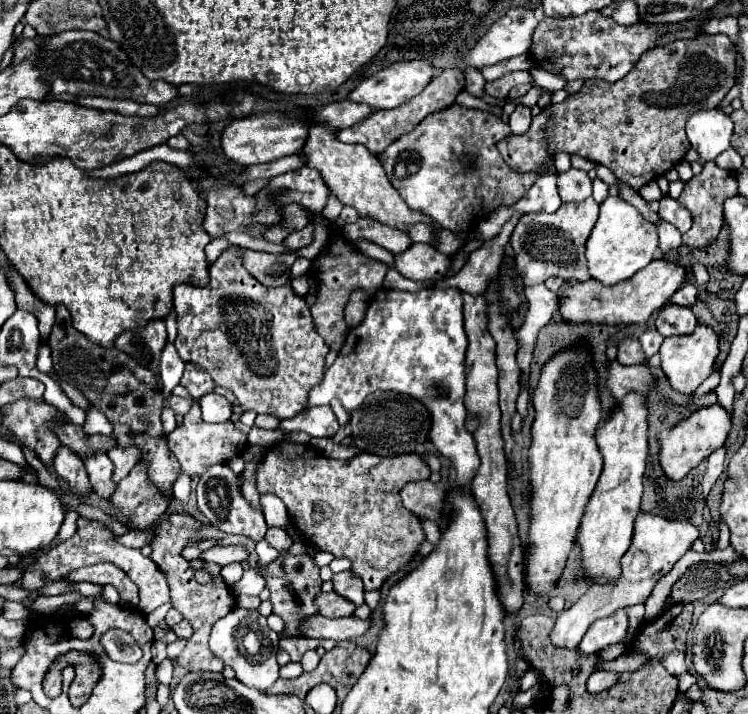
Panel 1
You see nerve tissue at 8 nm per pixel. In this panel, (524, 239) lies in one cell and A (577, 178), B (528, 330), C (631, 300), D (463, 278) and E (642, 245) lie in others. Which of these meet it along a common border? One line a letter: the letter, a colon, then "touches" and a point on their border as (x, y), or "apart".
A: touches (577, 202)
B: touches (535, 284)
C: touches (578, 280)
D: touches (513, 230)
E: touches (587, 240)

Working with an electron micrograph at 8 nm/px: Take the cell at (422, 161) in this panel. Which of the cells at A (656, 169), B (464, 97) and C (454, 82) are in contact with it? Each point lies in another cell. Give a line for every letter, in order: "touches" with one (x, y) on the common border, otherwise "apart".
A: touches (507, 164)
B: touches (471, 107)
C: touches (415, 127)

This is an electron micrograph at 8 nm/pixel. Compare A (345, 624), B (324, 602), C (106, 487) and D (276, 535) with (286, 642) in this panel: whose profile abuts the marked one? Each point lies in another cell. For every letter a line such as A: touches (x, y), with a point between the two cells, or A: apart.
A: touches (309, 638)
B: apart
C: apart
D: apart

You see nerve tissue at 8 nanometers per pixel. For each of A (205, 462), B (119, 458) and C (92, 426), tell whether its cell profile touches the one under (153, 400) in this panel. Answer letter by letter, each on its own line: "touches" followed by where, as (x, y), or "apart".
A: touches (173, 454)
B: touches (131, 446)
C: touches (105, 417)

